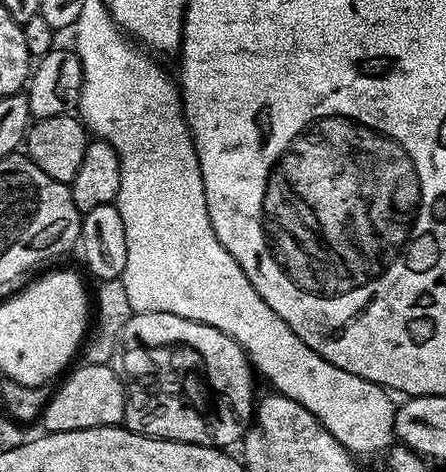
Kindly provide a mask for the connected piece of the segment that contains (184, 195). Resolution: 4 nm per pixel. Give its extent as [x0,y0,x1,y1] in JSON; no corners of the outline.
[75,24,395,456]

